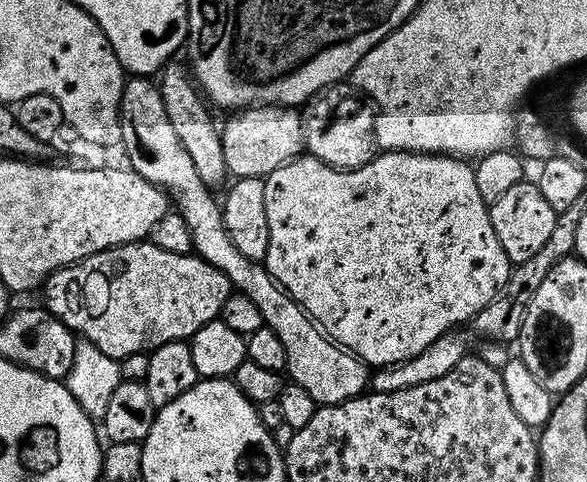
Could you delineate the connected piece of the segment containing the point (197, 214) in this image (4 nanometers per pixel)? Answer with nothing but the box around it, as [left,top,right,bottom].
[120,75,370,406]

